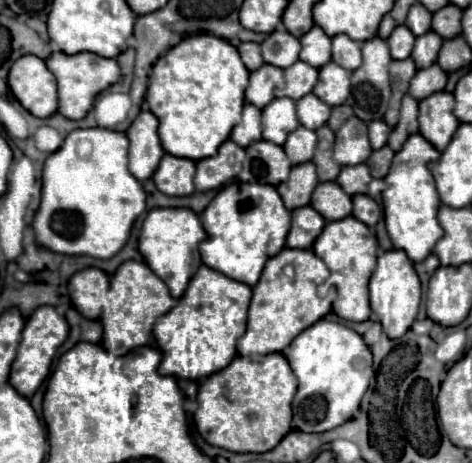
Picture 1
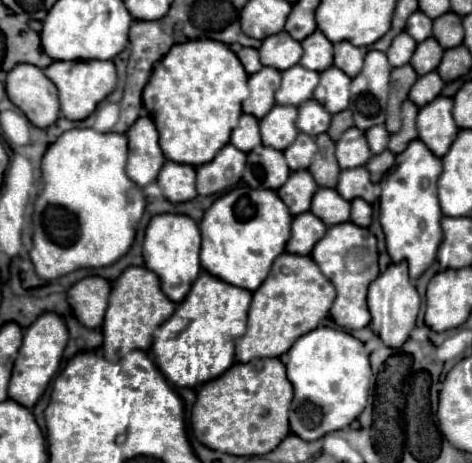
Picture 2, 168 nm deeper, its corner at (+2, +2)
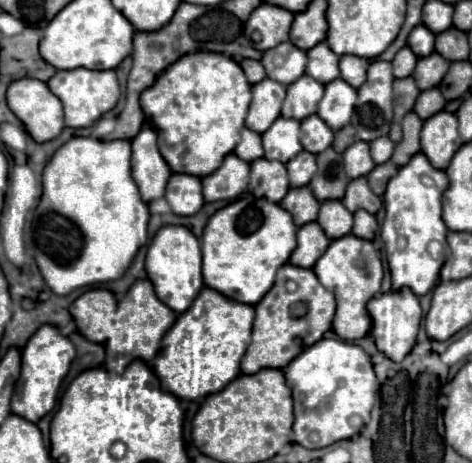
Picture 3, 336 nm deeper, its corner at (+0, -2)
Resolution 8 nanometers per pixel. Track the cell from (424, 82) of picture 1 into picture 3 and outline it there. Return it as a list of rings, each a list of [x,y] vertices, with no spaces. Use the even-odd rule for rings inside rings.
[[[434,87],[434,89],[430,89],[430,91],[422,91],[422,93],[420,93],[420,97],[418,97],[416,105],[414,105],[414,113],[424,121],[424,119],[428,119],[430,115],[436,115],[438,111],[442,111],[444,105],[446,105],[446,101],[444,101],[442,93]]]

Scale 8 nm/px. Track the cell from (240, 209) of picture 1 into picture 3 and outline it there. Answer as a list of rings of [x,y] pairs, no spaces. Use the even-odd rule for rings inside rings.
[[[240,197],[216,211],[202,235],[202,277],[206,287],[222,291],[228,299],[256,305],[274,285],[278,267],[288,263],[296,247],[296,227],[278,203]]]

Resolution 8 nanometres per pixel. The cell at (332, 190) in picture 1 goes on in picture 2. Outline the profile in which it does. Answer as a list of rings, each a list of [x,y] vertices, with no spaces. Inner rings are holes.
[[[320,187],[316,191],[310,211],[318,219],[322,219],[328,227],[350,219],[350,203],[346,199],[342,199],[340,193],[332,187]]]

